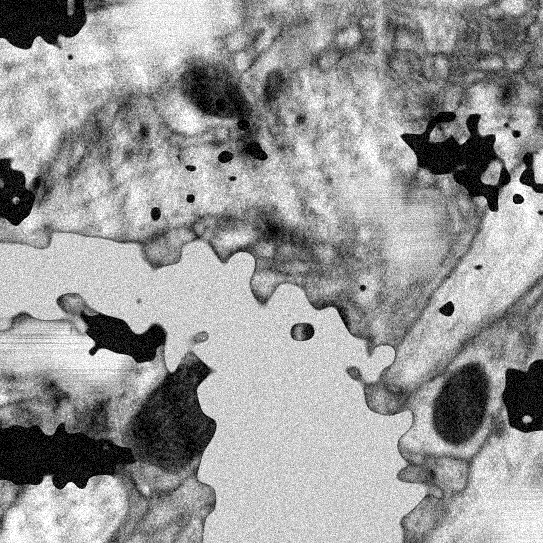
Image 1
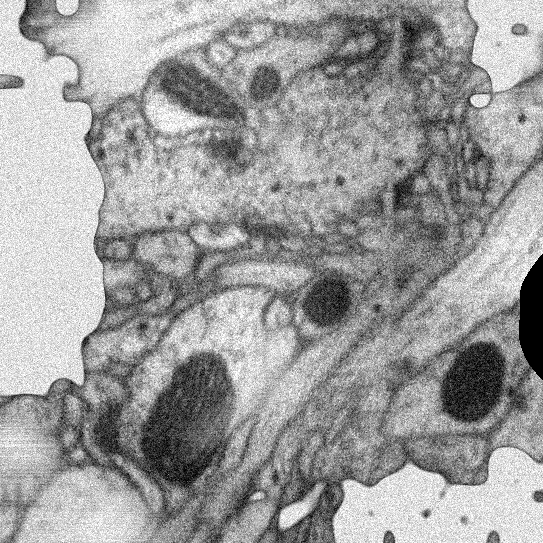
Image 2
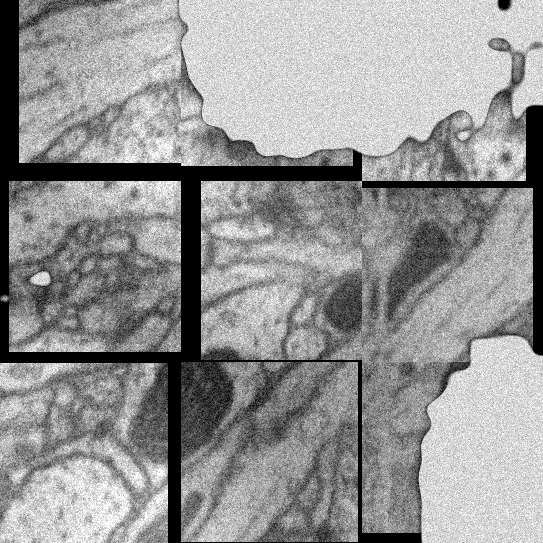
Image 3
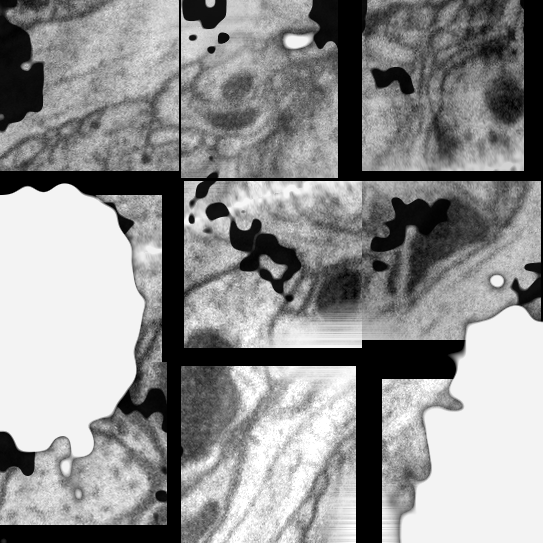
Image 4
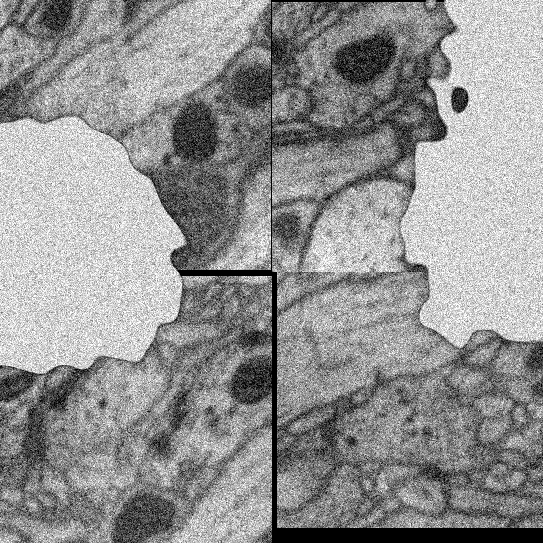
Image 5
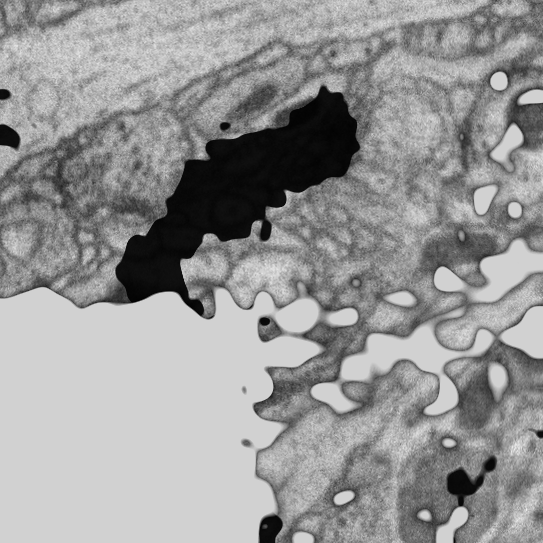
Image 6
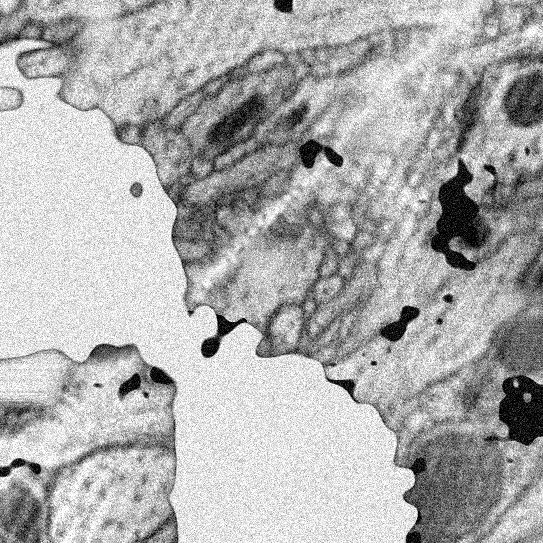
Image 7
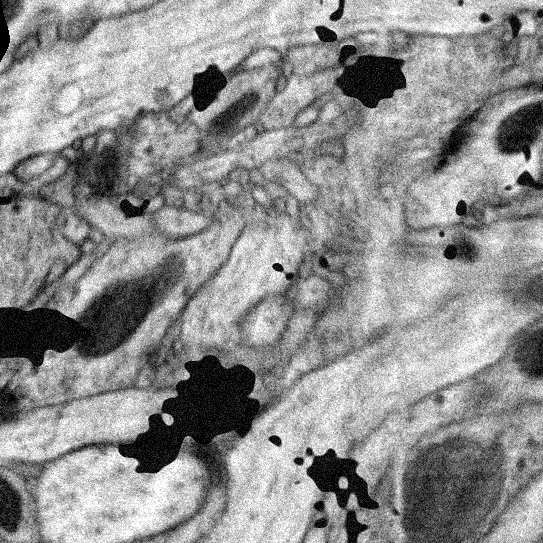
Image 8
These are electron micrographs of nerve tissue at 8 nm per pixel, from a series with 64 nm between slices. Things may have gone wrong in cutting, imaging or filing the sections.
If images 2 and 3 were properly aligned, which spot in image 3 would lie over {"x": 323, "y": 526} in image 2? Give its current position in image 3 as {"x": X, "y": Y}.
{"x": 351, "y": 512}

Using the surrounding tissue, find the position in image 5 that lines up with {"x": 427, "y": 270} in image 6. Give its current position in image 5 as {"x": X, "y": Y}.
{"x": 124, "y": 538}

